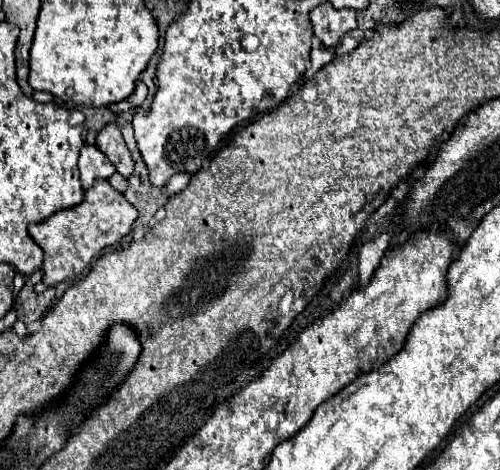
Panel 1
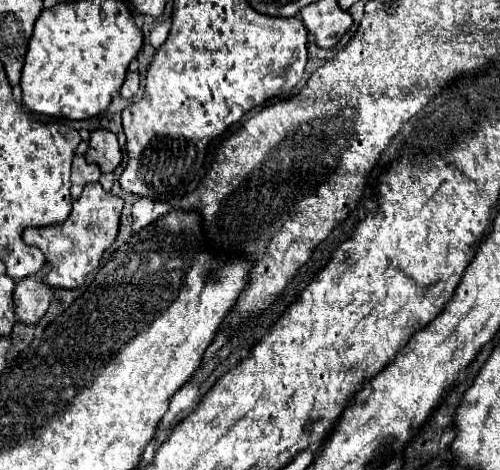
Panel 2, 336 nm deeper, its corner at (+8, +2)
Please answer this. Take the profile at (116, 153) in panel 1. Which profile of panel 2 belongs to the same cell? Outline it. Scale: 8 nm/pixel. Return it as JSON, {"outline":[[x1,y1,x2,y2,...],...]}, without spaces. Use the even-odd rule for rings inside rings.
{"outline":[[94,130,90,134,90,148,86,152,86,160,98,164,102,172,114,172,114,168,122,162,122,152,118,146,118,138,110,130]]}

